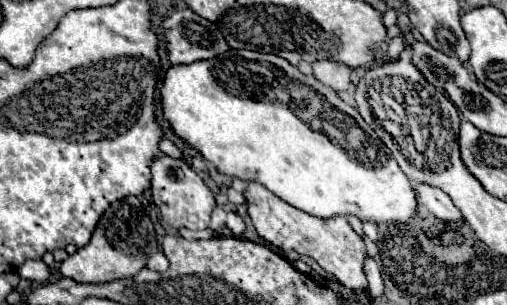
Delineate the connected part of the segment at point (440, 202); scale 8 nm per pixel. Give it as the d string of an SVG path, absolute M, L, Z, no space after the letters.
M418 184L416 186L416 194L418 194L418 202L422 206L426 206L440 220L452 222L452 220L460 220L462 218L460 210L452 204L450 196L440 192L440 188L432 188L430 184Z

